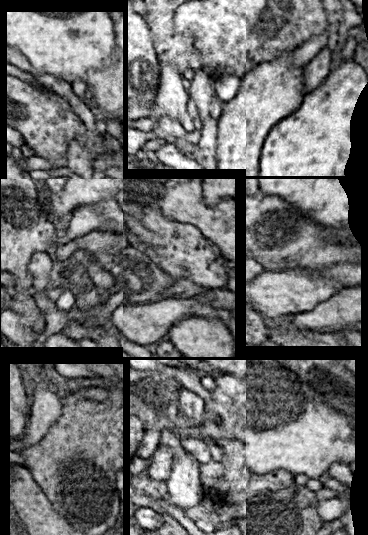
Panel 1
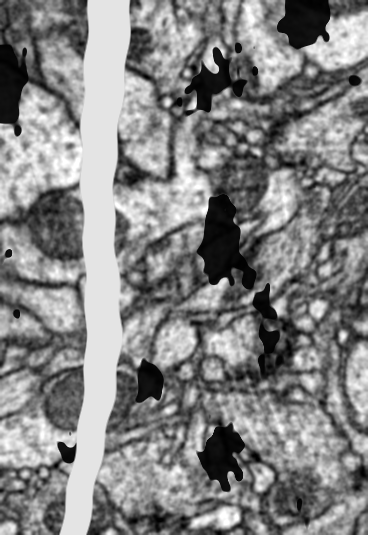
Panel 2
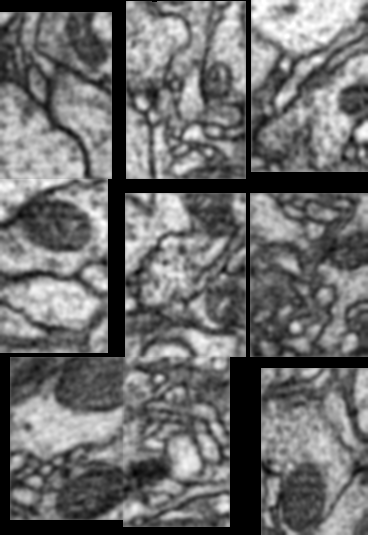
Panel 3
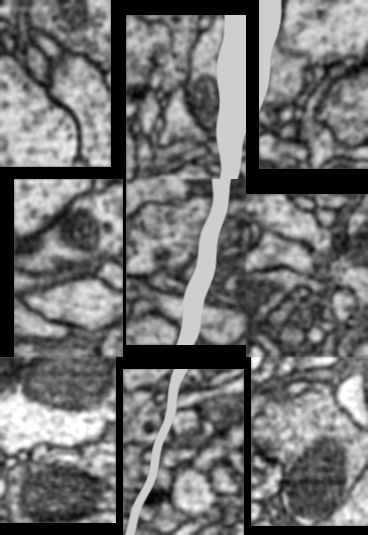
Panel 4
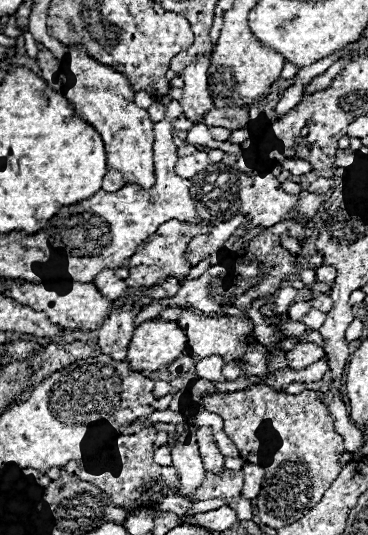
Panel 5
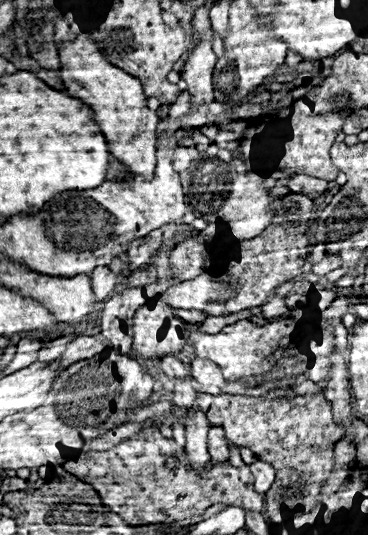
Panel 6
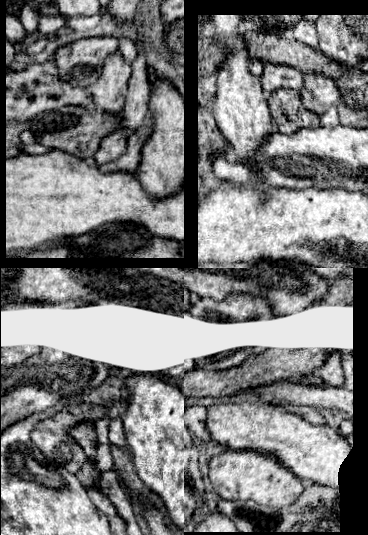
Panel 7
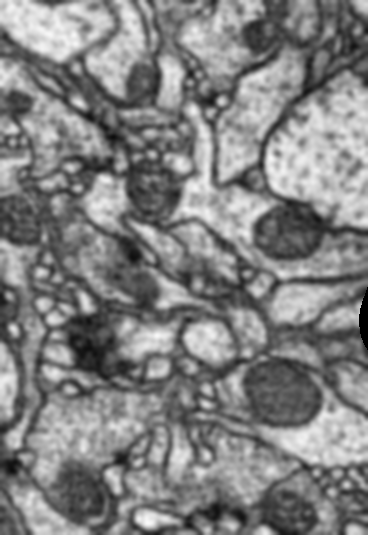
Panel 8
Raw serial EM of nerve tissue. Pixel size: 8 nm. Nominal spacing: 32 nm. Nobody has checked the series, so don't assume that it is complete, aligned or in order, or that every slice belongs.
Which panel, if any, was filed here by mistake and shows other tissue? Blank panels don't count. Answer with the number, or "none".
7

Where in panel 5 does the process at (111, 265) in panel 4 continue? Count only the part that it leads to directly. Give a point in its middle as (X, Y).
(112, 288)

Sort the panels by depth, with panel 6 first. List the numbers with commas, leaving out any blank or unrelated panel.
6, 2, 8, 5, 3, 1, 4

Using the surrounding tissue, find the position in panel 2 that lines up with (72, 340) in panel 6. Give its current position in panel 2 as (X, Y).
(60, 349)

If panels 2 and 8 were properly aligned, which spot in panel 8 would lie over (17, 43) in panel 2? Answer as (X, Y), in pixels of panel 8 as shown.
(329, 51)

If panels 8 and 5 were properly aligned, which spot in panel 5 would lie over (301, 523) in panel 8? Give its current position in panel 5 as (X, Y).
(66, 523)

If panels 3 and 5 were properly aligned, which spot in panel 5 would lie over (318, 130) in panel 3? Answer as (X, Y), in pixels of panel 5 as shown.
(315, 128)

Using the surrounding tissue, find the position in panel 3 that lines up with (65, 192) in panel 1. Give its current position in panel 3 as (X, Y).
(306, 236)

